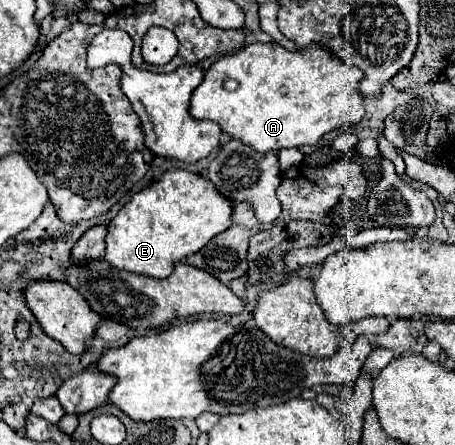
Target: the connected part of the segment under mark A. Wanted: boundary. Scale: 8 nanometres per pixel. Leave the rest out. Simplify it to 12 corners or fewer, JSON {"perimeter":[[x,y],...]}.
{"perimeter":[[321,46],[219,58],[189,114],[261,154],[363,118]]}

